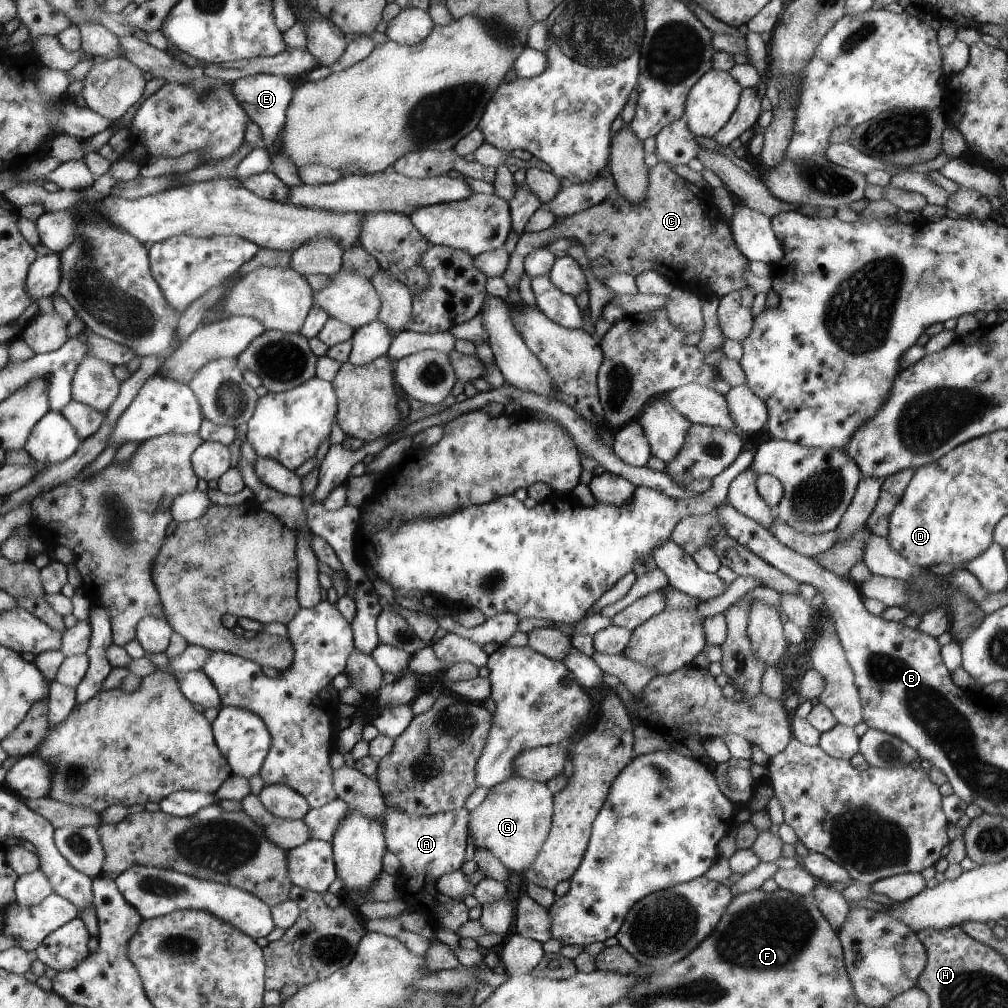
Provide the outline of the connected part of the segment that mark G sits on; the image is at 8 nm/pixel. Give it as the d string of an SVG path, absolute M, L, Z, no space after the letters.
M517 776L492 786L488 795L468 812L469 836L474 848L492 854L507 872L520 876L536 858L551 829L552 795L545 783Z

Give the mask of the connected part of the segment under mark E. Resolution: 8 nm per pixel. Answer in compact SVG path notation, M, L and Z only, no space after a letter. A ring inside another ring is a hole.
M272 74L247 75L246 77L236 80L233 84L233 92L248 112L251 120L260 124L263 129L263 146L270 152L273 161L272 170L286 185L292 189L305 184L302 179L300 168L292 163L292 160L282 151L282 136L287 122L288 106L295 96L295 86L291 80Z

